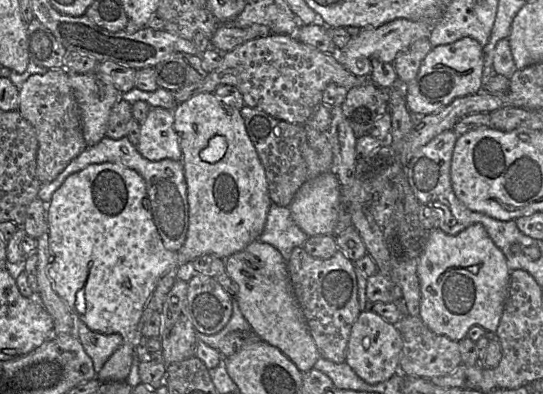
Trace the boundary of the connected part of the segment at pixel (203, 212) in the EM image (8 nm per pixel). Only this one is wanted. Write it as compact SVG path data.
M214 92L199 93L177 104L173 110L173 115L173 126L179 135L182 164L187 184L189 226L184 245L177 251L177 265L167 270L159 278L154 291L143 309L139 328L154 312L161 311L163 302L177 279L180 278L188 282L191 275L194 274L189 269L193 260L206 254L226 259L232 254L244 250L251 242L259 240L272 204L264 166L248 135L239 109L225 104Z

